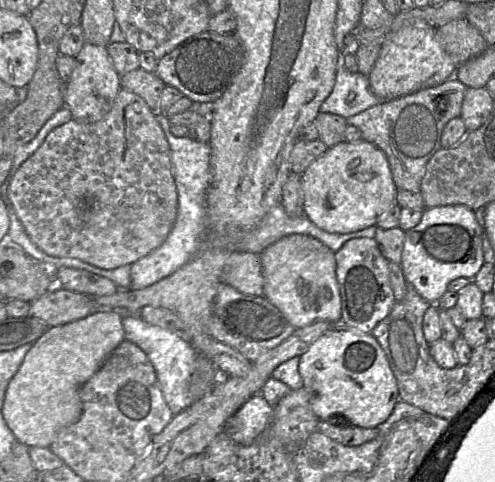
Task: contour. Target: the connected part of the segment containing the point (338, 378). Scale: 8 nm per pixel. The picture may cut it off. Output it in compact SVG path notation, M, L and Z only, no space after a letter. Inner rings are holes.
M333 328L299 357L298 371L319 420L348 419L356 427L375 428L388 419L400 400L397 379L371 333Z

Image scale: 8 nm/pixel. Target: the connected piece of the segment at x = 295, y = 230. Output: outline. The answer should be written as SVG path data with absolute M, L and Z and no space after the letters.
M282 206L273 207L259 224L259 227L251 230L247 235L234 238L235 250L259 255L268 246L286 236L305 234L320 240L335 253L350 239L374 238L378 228L373 225L346 234L329 233L302 216L290 217Z

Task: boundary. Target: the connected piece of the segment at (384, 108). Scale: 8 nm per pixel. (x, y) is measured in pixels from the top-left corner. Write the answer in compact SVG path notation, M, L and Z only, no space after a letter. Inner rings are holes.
M455 73L455 75L452 78L449 78L443 84L441 84L439 86L429 87L429 88L414 92L412 94L396 98L394 100L386 101L382 104L377 104L375 106L372 106L372 107L366 109L365 111L363 111L359 114L346 118L346 120L347 120L348 125L353 125L360 130L361 134L362 134L362 139L372 143L373 145L375 145L376 147L378 147L380 150L382 150L384 152L384 154L386 155L387 160L389 162L390 170L392 172L393 180L394 180L397 190L409 190L409 191L414 191L414 192L418 192L418 191L421 192L421 183L422 183L422 179L426 172L426 165L427 165L428 161L431 159L431 157L439 149L442 148L441 147L441 135L442 135L445 125L451 119L460 117L463 98L464 98L464 94L467 89L468 89L468 87L456 78L456 73Z

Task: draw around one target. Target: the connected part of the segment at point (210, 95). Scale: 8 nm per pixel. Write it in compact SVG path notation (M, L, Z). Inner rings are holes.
M205 30L187 39L178 45L170 53L166 54L158 61L155 74L165 83L178 89L185 97L195 103L215 102L225 90L231 85L234 78L240 71L245 60L245 49L243 43L235 32L228 34L218 34Z

